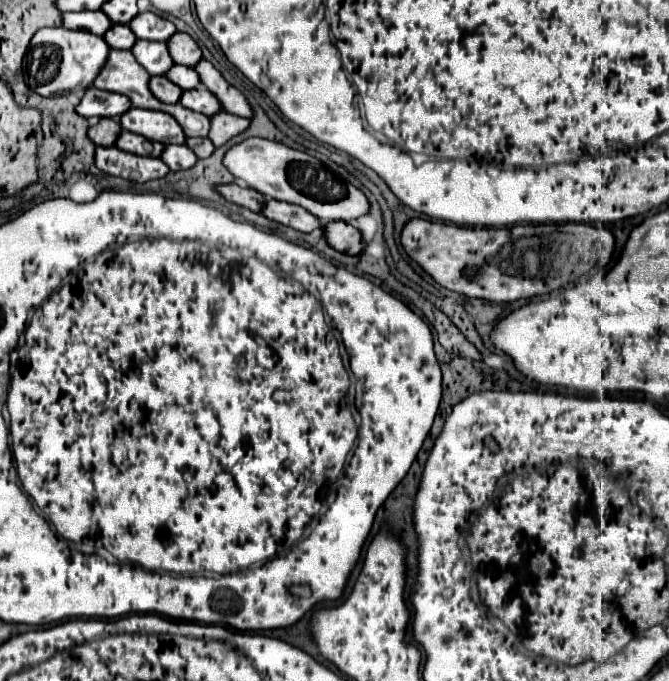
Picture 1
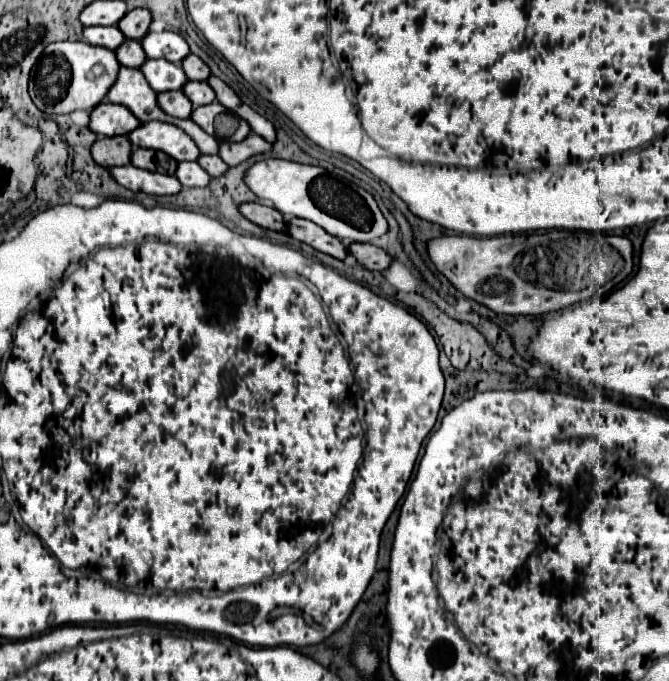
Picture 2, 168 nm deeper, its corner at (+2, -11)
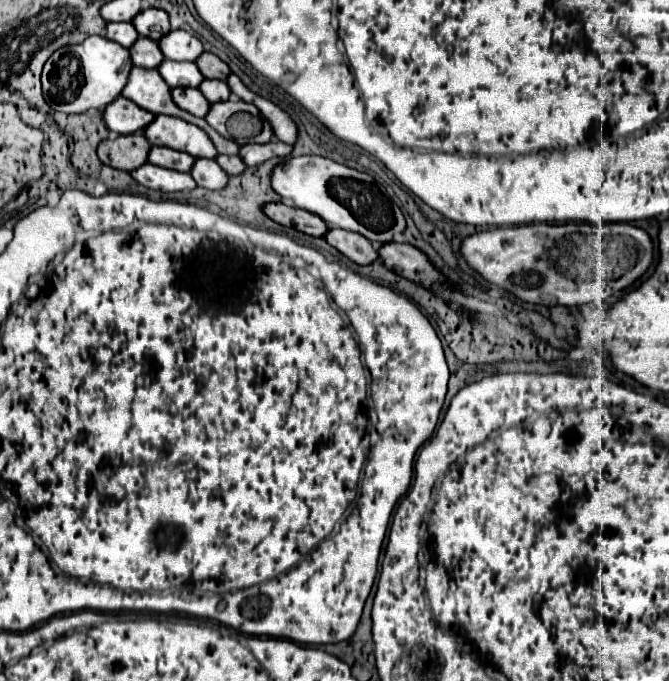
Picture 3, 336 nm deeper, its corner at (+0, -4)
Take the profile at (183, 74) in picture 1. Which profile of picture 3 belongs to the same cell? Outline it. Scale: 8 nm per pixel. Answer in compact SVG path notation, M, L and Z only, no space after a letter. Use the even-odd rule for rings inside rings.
M204 79L198 89L210 103L230 99L230 89L228 89L226 81L220 81L220 79Z

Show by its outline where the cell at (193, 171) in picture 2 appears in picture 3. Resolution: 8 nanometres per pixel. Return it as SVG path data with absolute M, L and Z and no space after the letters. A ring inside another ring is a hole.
M196 159L194 169L190 169L190 175L194 177L196 185L212 191L222 189L228 183L228 175L218 167L214 159Z

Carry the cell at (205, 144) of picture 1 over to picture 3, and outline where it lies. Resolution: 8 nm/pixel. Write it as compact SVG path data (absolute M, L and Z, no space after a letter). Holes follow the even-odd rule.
M218 155L216 163L228 173L228 175L240 175L242 169L246 169L246 165L242 163L242 159L238 155Z

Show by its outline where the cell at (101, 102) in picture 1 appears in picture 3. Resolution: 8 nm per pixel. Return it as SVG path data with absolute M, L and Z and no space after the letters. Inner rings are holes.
M118 97L104 109L104 121L110 131L120 135L130 135L138 129L144 129L154 119L152 113L140 109L130 99Z

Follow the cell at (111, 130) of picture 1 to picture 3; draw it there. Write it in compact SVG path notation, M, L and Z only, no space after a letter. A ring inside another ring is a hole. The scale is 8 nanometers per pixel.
M136 131L132 135L120 135L116 139L104 139L98 145L100 161L122 171L134 171L136 167L144 165L148 159L148 151L150 143L146 141L142 131Z

